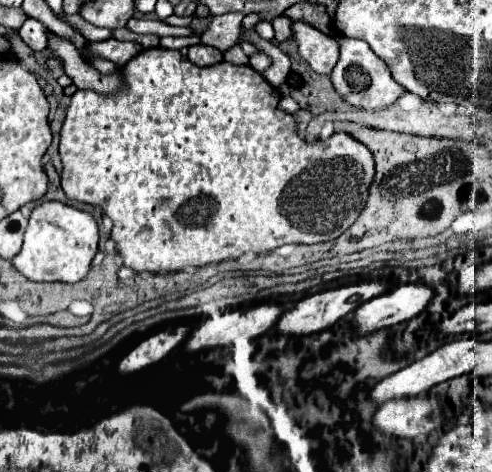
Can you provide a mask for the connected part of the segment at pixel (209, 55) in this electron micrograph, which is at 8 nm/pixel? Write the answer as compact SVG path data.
M200 43L200 45L190 47L188 59L190 59L194 65L200 65L200 67L216 65L218 61L222 61L222 51L216 49L216 47L210 47L210 45L202 45L202 43Z

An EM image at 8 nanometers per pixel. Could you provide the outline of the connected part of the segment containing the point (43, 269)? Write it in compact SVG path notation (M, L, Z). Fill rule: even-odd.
M46 201L32 209L24 245L12 259L12 265L30 281L76 283L88 275L92 259L98 251L98 241L98 225L90 213L74 209L60 201Z

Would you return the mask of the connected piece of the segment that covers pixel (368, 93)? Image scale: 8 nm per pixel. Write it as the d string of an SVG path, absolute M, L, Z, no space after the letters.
M336 35L336 43L340 45L340 59L332 69L332 83L346 103L362 109L380 109L392 105L402 95L404 89L392 79L384 61L372 53L366 41Z

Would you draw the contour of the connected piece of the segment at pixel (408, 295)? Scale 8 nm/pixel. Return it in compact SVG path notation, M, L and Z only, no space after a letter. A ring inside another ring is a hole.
M424 283L394 285L388 293L360 305L354 313L352 327L364 335L376 329L394 327L420 315L434 299L434 289Z

